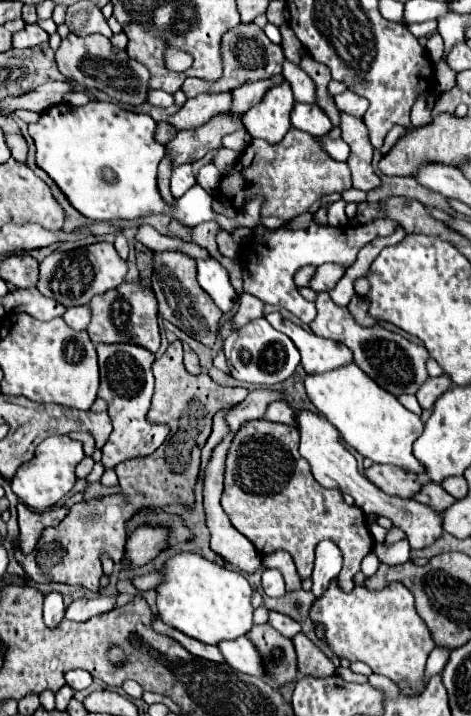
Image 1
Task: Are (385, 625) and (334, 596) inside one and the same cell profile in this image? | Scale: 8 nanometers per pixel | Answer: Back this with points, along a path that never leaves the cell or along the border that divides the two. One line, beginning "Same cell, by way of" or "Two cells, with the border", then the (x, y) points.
Same cell, by way of (358, 610)

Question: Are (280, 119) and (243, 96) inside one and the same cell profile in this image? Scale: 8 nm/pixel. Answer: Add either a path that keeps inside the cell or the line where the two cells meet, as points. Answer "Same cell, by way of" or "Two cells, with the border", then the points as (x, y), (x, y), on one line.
Two cells, with the border (243, 114), (248, 109), (261, 103), (264, 95), (267, 95), (267, 92), (272, 87), (285, 82)

